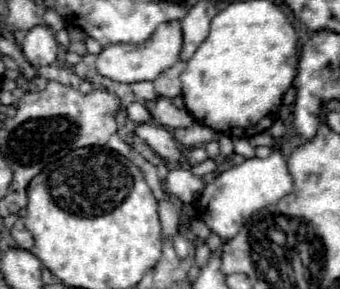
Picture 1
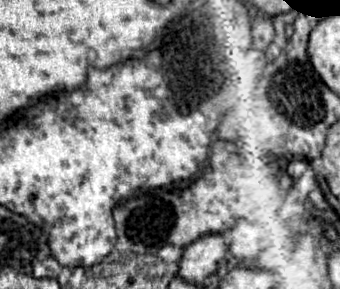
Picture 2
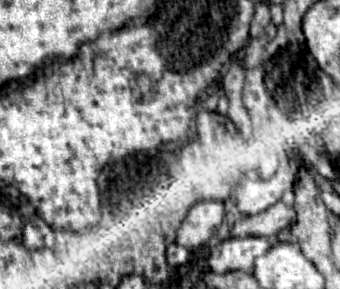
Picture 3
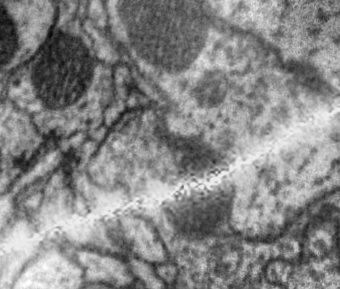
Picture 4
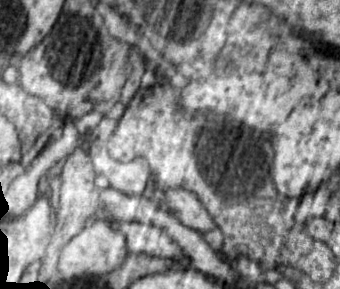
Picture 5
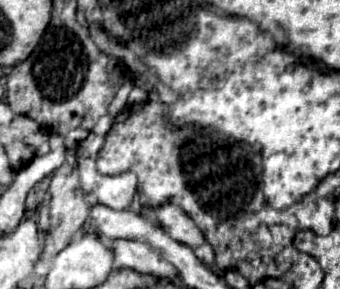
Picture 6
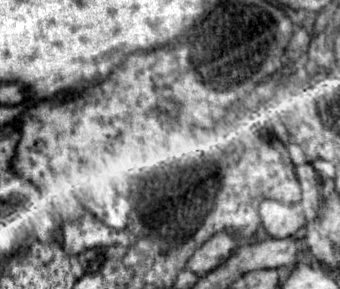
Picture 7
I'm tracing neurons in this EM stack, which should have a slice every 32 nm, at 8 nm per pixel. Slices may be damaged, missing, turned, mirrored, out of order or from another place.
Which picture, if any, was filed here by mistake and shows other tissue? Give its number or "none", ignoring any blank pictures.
1

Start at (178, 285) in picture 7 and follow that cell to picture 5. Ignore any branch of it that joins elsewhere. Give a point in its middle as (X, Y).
(214, 238)

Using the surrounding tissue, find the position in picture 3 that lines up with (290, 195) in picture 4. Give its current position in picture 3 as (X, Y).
(37, 179)

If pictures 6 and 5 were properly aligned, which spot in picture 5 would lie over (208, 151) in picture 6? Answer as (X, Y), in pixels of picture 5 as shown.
(221, 136)

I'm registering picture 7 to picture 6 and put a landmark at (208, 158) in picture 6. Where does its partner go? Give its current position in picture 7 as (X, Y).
(189, 182)

